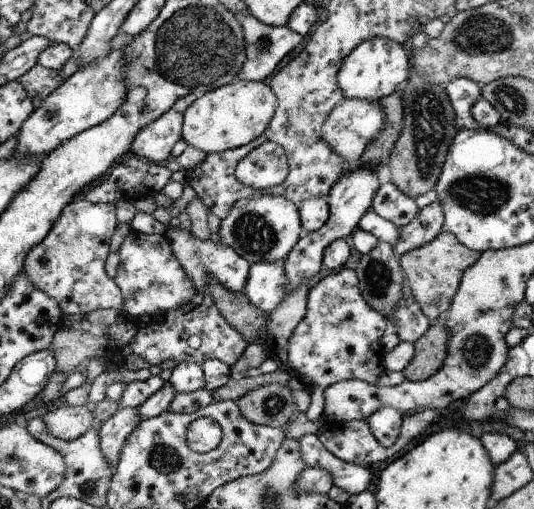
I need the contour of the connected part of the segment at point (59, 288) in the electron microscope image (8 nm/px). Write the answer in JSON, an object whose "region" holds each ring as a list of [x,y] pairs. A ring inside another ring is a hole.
{"region":[[[77,197],[62,210],[61,217],[45,241],[34,246],[26,258],[24,272],[38,290],[61,304],[67,316],[81,314],[85,318],[88,312],[94,312],[96,308],[113,308],[124,312],[125,296],[117,282],[104,272],[110,238],[116,226],[116,202],[94,203]]]}

